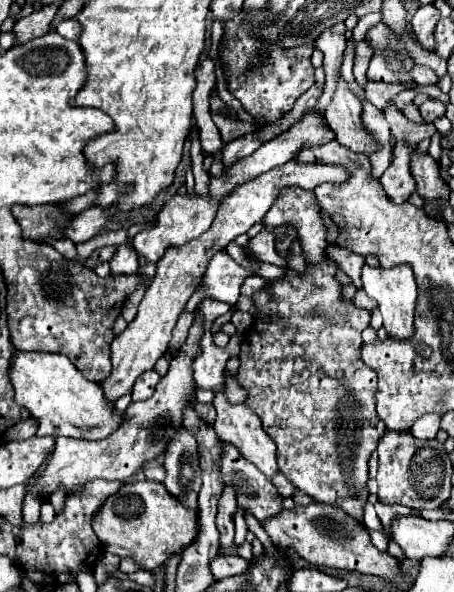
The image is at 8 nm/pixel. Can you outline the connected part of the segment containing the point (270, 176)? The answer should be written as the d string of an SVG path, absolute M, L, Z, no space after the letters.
M290 160L284 166L264 172L262 176L258 176L258 180L250 180L250 184L242 184L242 188L236 188L222 202L222 208L218 208L214 224L198 240L190 240L190 244L184 244L182 248L170 248L170 252L166 252L166 256L162 256L162 260L158 260L156 276L138 306L136 318L126 326L126 330L120 336L116 336L112 340L112 348L110 348L112 372L106 380L100 382L106 400L116 402L120 396L130 394L134 380L140 374L144 374L146 370L152 370L156 360L166 354L172 328L174 328L178 316L182 314L188 298L194 294L196 282L206 272L210 258L218 252L218 248L224 248L236 236L248 232L256 222L260 222L284 186L300 186L304 190L314 190L318 184L344 182L346 178L348 178L348 174L342 166L302 164L302 162Z

